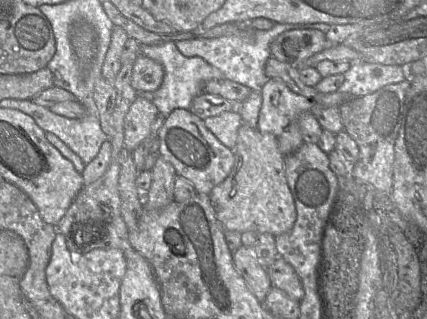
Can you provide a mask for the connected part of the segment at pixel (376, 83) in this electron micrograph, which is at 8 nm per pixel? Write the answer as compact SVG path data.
M366 61L350 63L344 75L339 93L348 93L354 97L371 94L387 84L398 83L406 79L406 66L383 65Z

